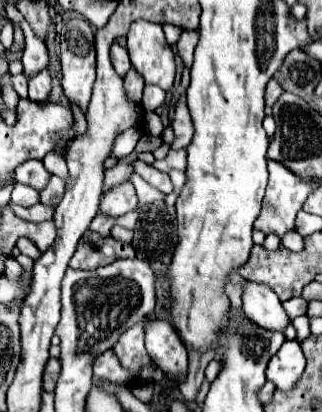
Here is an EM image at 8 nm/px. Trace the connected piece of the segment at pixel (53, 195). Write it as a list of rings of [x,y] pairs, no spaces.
[[[52,175],[52,179],[50,179],[50,183],[46,185],[46,189],[40,191],[40,203],[52,205],[52,201],[58,199],[58,197],[62,197],[62,195],[64,195],[64,181],[62,181],[60,177]]]

